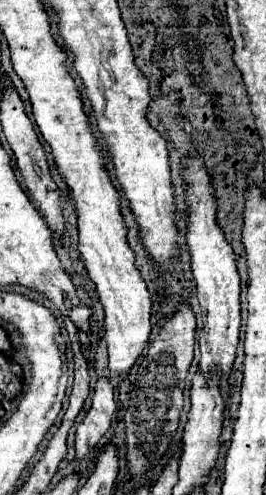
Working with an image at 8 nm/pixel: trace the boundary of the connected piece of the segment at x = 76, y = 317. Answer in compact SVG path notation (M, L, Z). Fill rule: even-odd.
M66 300L66 308L68 308L68 316L70 316L70 320L80 328L80 330L84 330L84 332L90 332L90 324L88 324L88 320L90 320L90 314L92 314L92 310L88 308L88 306L72 306L72 302L70 300Z

